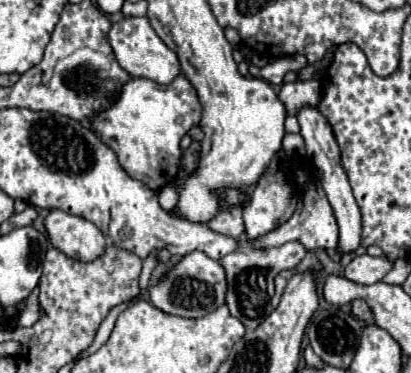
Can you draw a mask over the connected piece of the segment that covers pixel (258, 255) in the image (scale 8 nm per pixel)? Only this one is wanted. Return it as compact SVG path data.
M297 240L295 242L287 242L279 248L267 248L267 250L255 250L255 248L249 248L249 250L237 250L233 254L227 254L221 264L227 272L227 284L229 284L229 290L227 290L227 306L231 310L231 314L235 318L239 318L239 322L247 328L247 330L255 330L273 310L271 306L271 296L275 292L273 288L273 278L281 272L281 270L287 270L287 268L295 268L303 256L305 256L305 246L299 244Z

